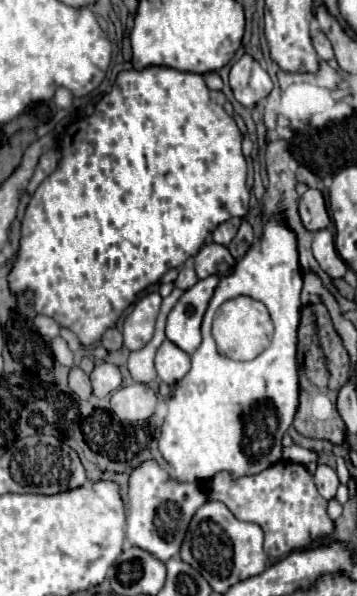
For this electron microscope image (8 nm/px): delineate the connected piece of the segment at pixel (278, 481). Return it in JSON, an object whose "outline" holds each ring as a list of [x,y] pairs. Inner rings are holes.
{"outline":[[[290,460],[276,462],[262,474],[238,478],[238,482],[230,474],[216,474],[208,484],[208,498],[224,502],[238,520],[258,524],[264,530],[264,552],[272,558],[308,550],[314,542],[334,532],[334,520],[326,512],[328,500],[318,494],[312,474],[302,464]]]}

